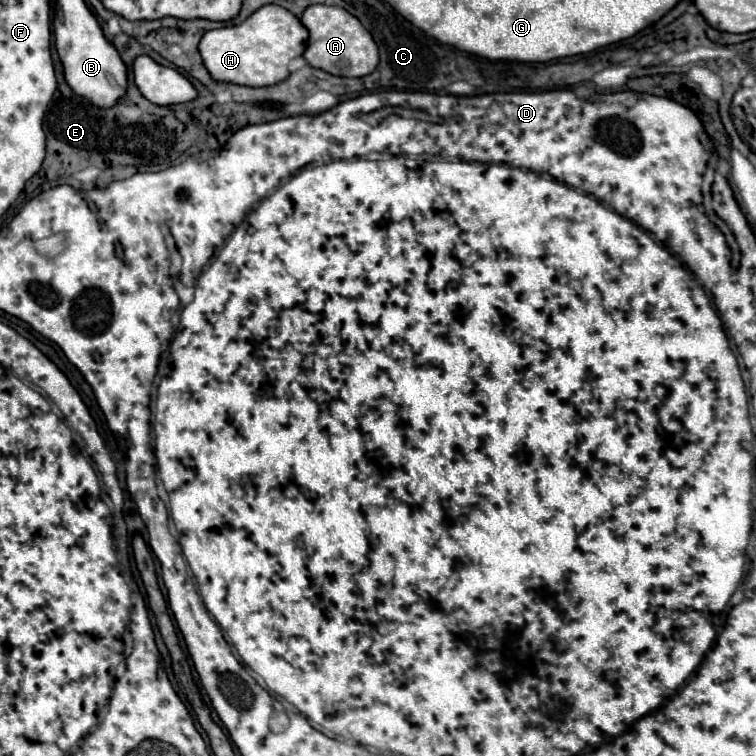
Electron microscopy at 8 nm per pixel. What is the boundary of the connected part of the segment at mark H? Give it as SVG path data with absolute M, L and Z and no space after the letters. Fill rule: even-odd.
M271 5L261 7L241 25L207 31L199 43L199 51L213 79L247 87L267 87L289 77L289 61L305 53L307 39L309 31L295 15L283 7Z

